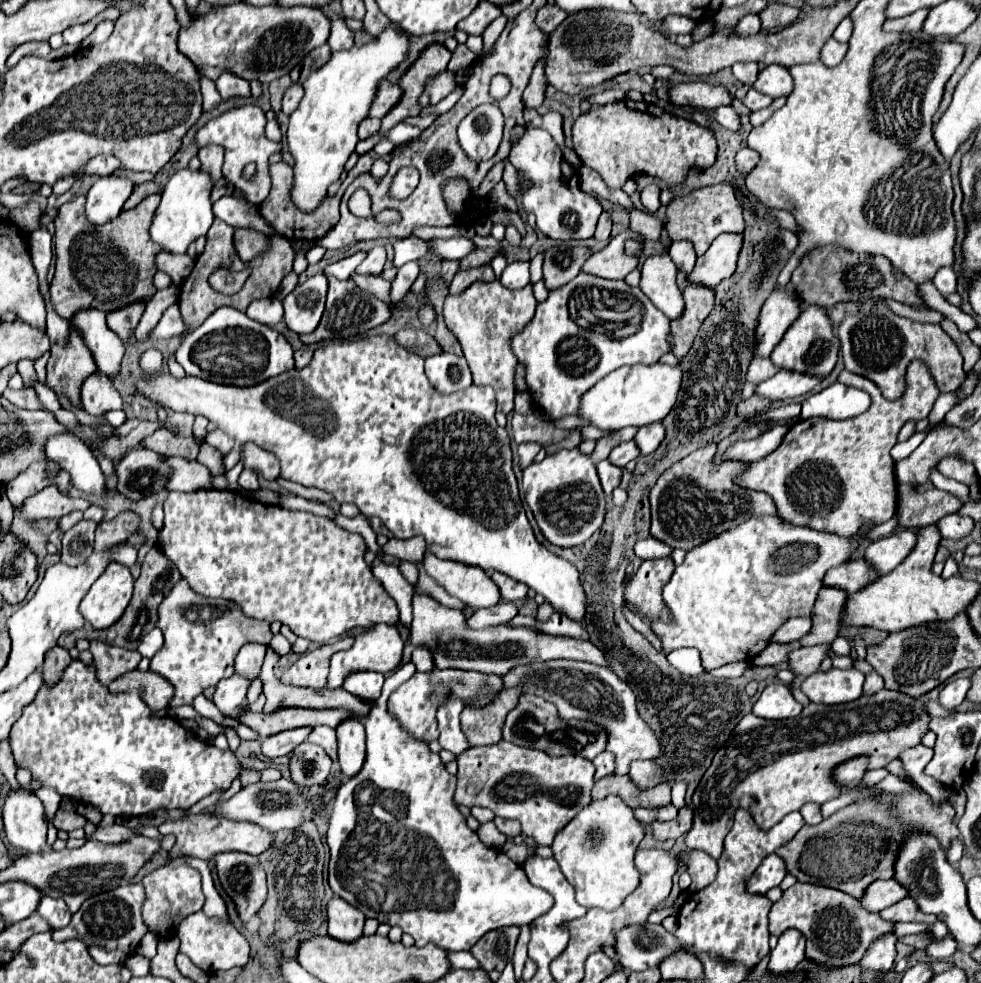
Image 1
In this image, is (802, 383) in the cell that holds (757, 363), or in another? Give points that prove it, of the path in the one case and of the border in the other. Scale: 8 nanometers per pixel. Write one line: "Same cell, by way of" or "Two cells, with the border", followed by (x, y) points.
Two cells, with the border (756, 386), (775, 376), (779, 370)

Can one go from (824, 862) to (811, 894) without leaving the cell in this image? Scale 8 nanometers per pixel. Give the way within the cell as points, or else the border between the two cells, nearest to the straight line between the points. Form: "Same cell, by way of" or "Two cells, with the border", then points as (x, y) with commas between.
Two cells, with the border (798, 882), (809, 882), (810, 884), (817, 884), (820, 886), (836, 888), (836, 890), (841, 890), (842, 892), (845, 892), (847, 895), (859, 899)

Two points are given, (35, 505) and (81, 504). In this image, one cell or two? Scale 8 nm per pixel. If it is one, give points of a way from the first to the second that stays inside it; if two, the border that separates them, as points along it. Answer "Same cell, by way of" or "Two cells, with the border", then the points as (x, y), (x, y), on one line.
Same cell, by way of (58, 501)

